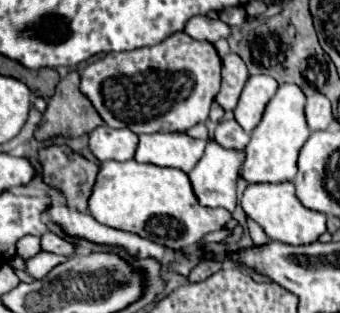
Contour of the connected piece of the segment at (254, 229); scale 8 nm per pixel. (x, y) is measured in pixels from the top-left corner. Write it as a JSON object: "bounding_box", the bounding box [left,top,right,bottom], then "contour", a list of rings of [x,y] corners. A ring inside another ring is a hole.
{"bounding_box":[247,218,269,244],"contour":[[[247,218],[247,228],[249,228],[249,234],[251,234],[251,238],[253,238],[253,244],[269,242],[269,238],[263,234],[263,230],[261,230],[261,226],[259,226],[257,222],[253,222],[253,220]]]}

